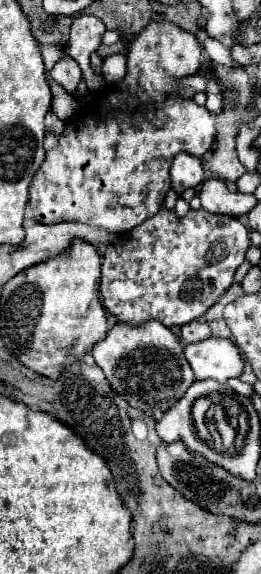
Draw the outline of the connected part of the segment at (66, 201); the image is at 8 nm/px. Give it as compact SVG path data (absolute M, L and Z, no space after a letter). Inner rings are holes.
M149 22L127 42L127 74L121 82L107 86L91 104L77 110L67 122L53 150L37 170L29 186L29 206L41 224L83 222L113 232L133 230L161 210L171 186L169 166L179 152L201 158L215 142L215 118L193 100L179 96L179 80L197 74L203 62L203 48L197 38L173 22Z

